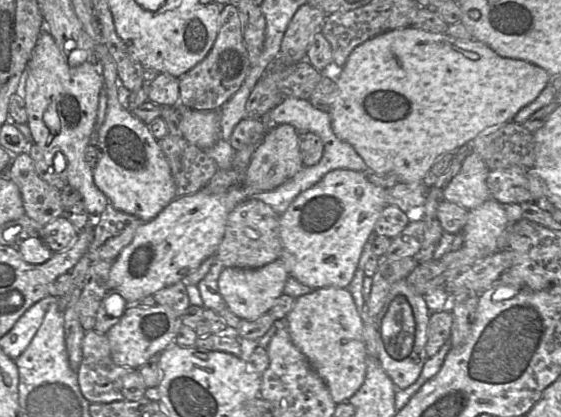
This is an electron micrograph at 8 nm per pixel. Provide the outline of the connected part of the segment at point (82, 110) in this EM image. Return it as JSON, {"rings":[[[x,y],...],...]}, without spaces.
{"rings":[[[43,30],[33,49],[26,68],[24,101],[27,124],[33,144],[37,145],[47,165],[53,163],[52,156],[61,152],[66,159],[65,185],[77,189],[91,217],[99,217],[109,203],[105,194],[95,185],[93,170],[85,159],[85,149],[97,118],[99,93],[104,88],[100,64],[85,61],[70,66],[58,48],[54,38]]]}

